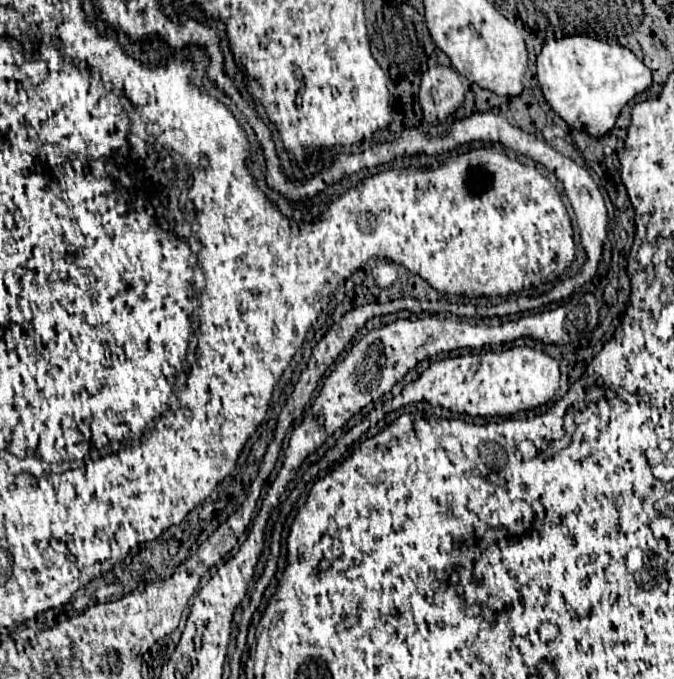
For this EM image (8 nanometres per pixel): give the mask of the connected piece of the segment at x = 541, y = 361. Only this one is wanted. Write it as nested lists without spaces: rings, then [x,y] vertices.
[[[512,347],[512,349],[500,351],[500,353],[476,353],[476,355],[464,355],[464,357],[450,357],[450,359],[430,363],[430,367],[424,369],[422,375],[414,383],[408,383],[402,389],[400,397],[392,399],[390,403],[384,403],[378,409],[378,421],[390,411],[396,411],[404,405],[420,401],[420,397],[432,405],[438,403],[442,409],[448,409],[452,413],[466,413],[470,417],[496,417],[496,415],[506,417],[506,415],[514,415],[518,411],[536,409],[540,405],[546,405],[548,401],[552,401],[554,393],[558,389],[558,381],[560,381],[558,361],[552,359],[550,355],[546,355],[544,351],[538,351],[532,347]]]

